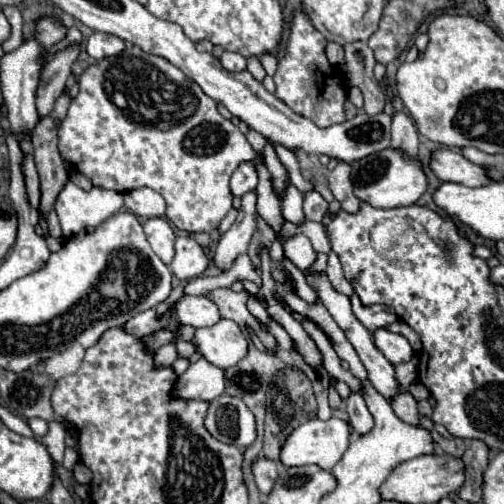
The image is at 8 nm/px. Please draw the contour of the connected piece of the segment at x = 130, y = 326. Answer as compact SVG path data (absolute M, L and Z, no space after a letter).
M145 310L137 316L133 316L129 322L125 322L123 330L127 330L129 334L137 336L137 338L143 338L143 336L149 336L161 328L165 328L169 324L169 314L165 314L161 320L155 318L155 310Z

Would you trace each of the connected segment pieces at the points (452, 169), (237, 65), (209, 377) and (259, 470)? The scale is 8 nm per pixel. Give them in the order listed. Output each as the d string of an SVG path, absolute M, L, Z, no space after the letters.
M449 148L435 150L431 154L429 166L435 172L435 176L443 182L447 180L447 182L457 182L465 186L487 184L487 174L483 174L479 166L475 166L473 162L467 162L467 158L463 158L461 152L453 152Z
M223 52L221 64L223 64L225 70L231 70L231 72L245 70L245 58L241 54L237 54L237 52Z
M199 358L195 364L187 368L185 374L181 374L175 384L171 394L181 400L203 400L211 402L213 398L221 396L225 392L225 378L223 370L217 366L211 366L209 362L203 362Z
M255 458L253 460L251 470L253 470L253 476L255 476L257 488L263 494L269 494L271 492L271 486L275 484L275 478L279 476L277 468L279 468L279 464L275 460L269 460L269 458Z

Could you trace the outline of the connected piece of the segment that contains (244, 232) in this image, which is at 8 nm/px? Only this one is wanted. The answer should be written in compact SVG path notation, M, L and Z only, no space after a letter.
M255 192L245 194L243 196L243 206L239 210L237 220L233 222L231 230L227 230L221 240L219 246L215 250L213 262L219 270L229 270L231 264L235 262L235 258L239 254L245 254L251 242L251 236L257 228L257 214L255 214Z

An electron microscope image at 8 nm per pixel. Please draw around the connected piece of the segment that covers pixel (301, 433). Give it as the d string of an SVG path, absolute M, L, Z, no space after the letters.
M315 418L297 426L281 446L281 464L283 466L309 466L317 464L323 470L331 470L349 446L349 424L341 418L331 418L327 422Z

